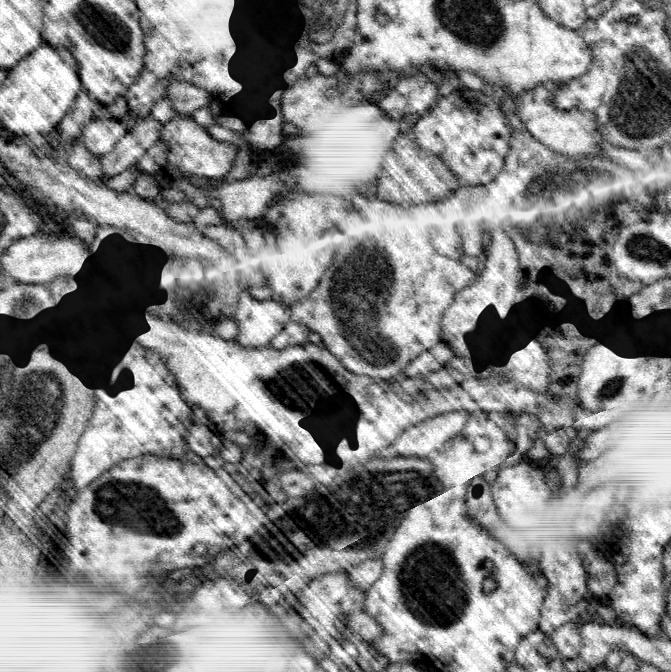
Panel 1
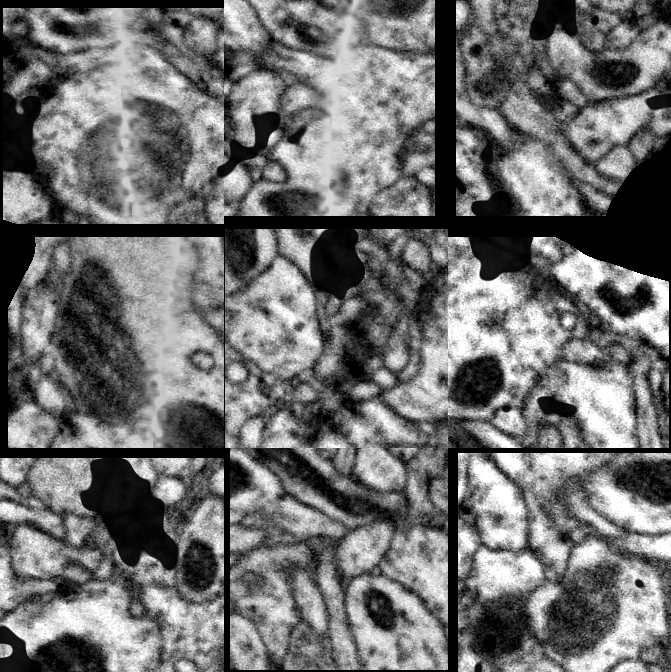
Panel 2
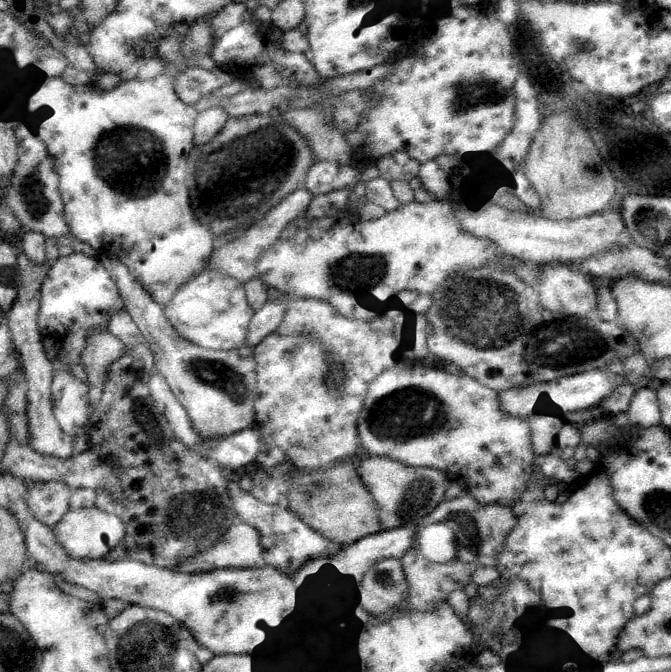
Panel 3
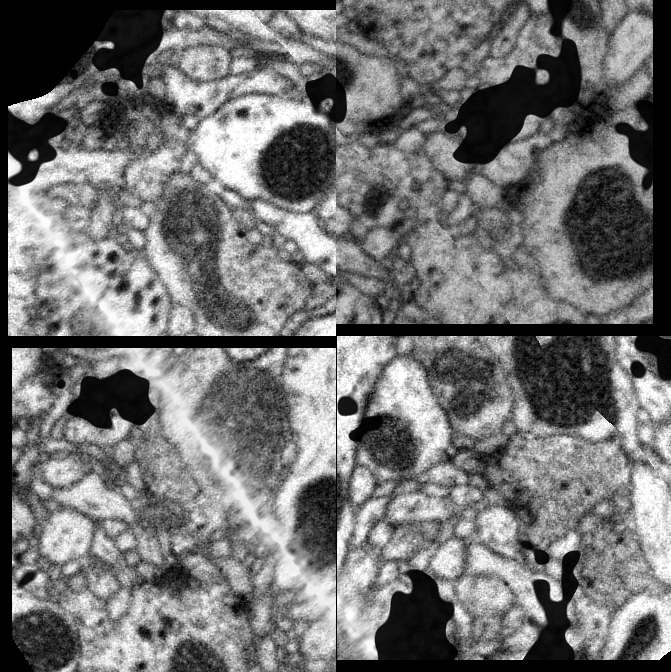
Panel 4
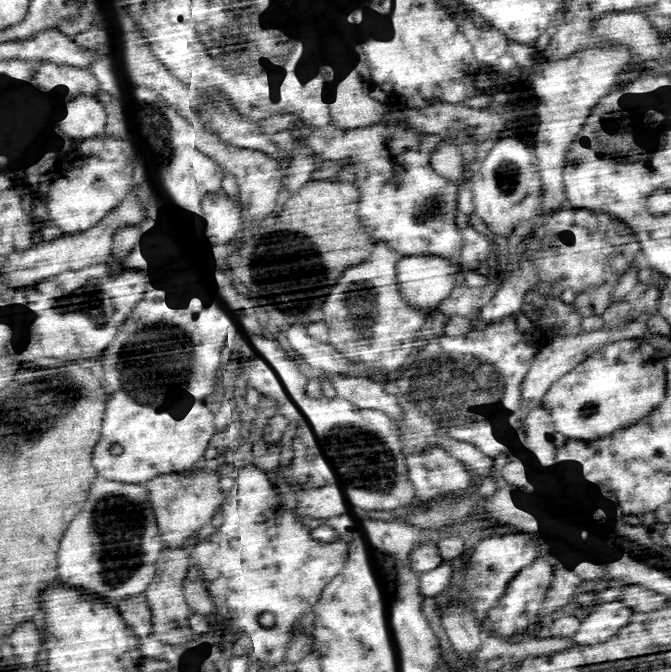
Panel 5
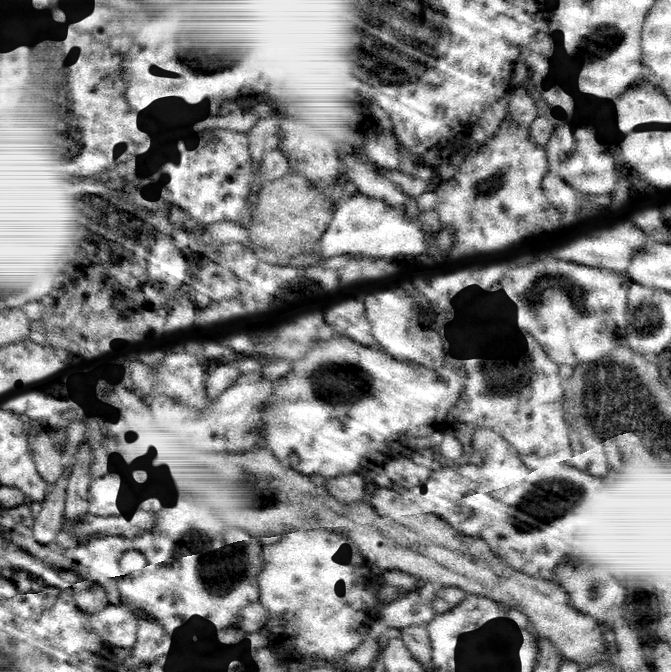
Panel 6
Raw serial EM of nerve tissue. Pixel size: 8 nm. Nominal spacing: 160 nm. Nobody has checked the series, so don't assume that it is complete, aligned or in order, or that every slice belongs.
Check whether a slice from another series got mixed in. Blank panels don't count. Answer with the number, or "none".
4

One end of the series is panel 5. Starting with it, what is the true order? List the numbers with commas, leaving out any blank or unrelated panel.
5, 2, 6, 1, 3

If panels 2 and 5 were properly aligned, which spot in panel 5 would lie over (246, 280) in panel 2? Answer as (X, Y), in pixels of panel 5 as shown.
(137, 530)

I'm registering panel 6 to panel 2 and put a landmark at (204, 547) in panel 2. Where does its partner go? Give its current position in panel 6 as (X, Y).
(151, 209)

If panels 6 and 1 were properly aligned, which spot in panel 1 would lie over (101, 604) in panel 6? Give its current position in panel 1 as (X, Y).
(553, 630)

